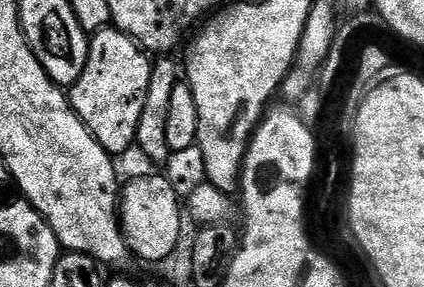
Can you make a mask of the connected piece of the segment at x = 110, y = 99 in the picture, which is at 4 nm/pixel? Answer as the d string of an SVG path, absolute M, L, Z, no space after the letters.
M113 27L93 34L89 43L84 71L78 82L68 89L70 105L106 153L126 153L135 148L138 140L140 111L144 111L144 99L148 95L151 58L138 42Z

